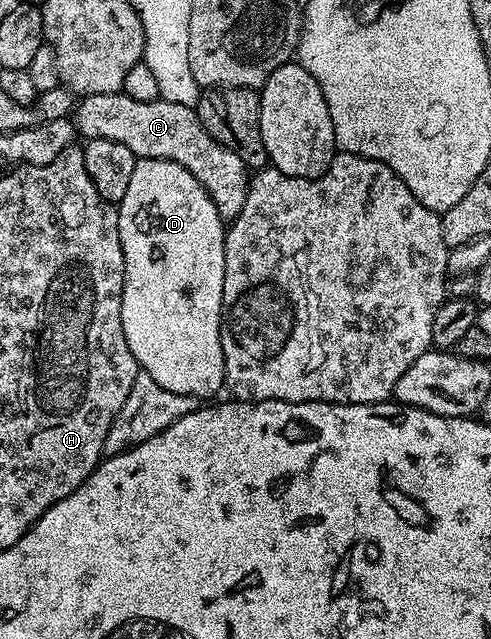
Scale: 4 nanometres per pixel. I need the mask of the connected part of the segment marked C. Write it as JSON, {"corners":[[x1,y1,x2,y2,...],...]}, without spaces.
{"corners":[[123,92,81,97,75,109,75,129,80,136,82,133,82,138,85,139,115,139,115,143,123,143,131,147,131,151,138,159,143,157,167,159,187,167,187,171,191,171,191,175,195,175,195,179,199,179,201,186,209,192,209,197,215,203,222,219,232,219,239,215,239,211,243,211,243,203,249,194,250,170,243,163,243,159,235,155,235,151,224,149,205,130,203,123,197,117,196,108,192,105,176,105,160,99,139,103]]}

